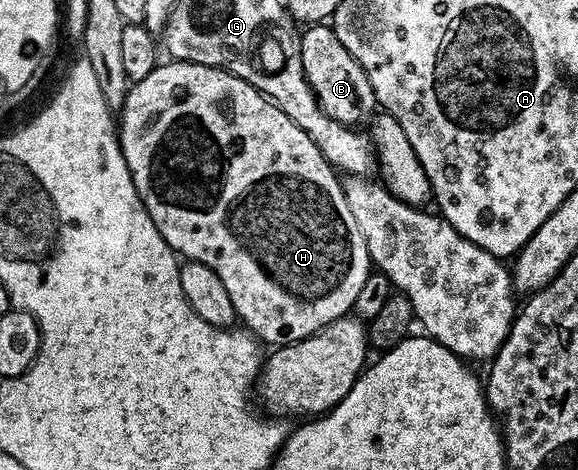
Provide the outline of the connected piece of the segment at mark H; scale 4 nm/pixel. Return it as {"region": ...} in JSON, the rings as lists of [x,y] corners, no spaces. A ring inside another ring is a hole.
{"region":[[[180,61],[168,62],[162,62],[151,73],[147,73],[143,81],[130,86],[125,103],[119,112],[121,152],[127,161],[127,169],[131,173],[135,189],[151,221],[155,221],[155,229],[159,229],[163,241],[167,241],[169,248],[182,260],[203,261],[211,265],[215,273],[219,273],[219,281],[223,281],[227,294],[231,296],[231,305],[235,305],[238,320],[262,344],[294,343],[315,334],[331,321],[350,314],[360,289],[370,275],[371,262],[367,244],[363,241],[363,234],[360,233],[348,208],[342,180],[333,164],[325,160],[323,153],[317,148],[315,141],[311,141],[305,130],[295,125],[295,121],[291,121],[291,117],[287,117],[287,113],[283,113],[273,100],[265,98],[247,81],[235,77],[230,71],[220,71],[217,67]]]}

